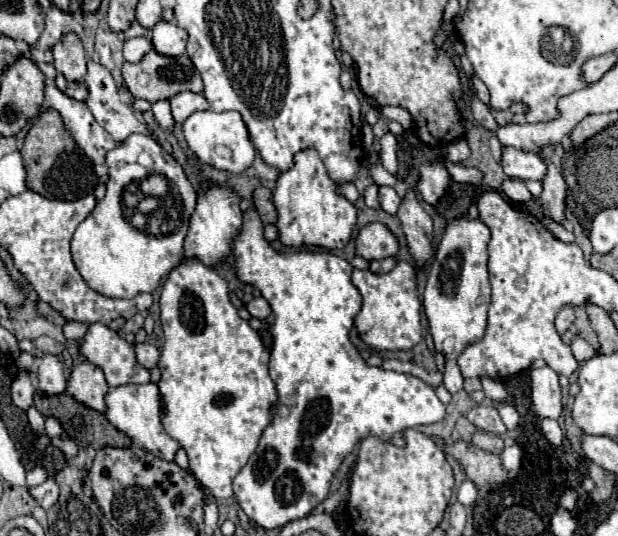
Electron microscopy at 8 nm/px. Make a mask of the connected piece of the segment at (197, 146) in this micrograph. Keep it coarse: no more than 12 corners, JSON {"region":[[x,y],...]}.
{"region":[[196,112],[184,138],[200,162],[240,174],[256,158],[238,112]]}

